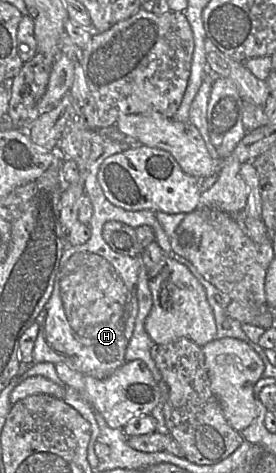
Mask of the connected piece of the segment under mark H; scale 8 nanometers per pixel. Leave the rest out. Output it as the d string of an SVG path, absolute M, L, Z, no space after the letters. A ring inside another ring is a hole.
M70 126L53 150L54 154L59 152L64 160L72 160L77 164L79 177L85 179L85 194L91 200L93 215L89 222L89 240L82 245L68 246L65 249L52 294L36 318L39 332L33 349L33 363L64 363L82 374L104 379L126 362L125 352L139 310L138 283L142 262L140 257L130 257L112 250L103 238L103 226L108 221L119 221L134 229L147 225L153 229L155 238L158 238L158 228L162 228L170 239L186 216L184 213L129 211L108 201L97 179L99 168L105 159L130 147L127 143L99 133L98 130ZM88 141L101 145L103 153L84 172L84 160L80 155L82 146Z

